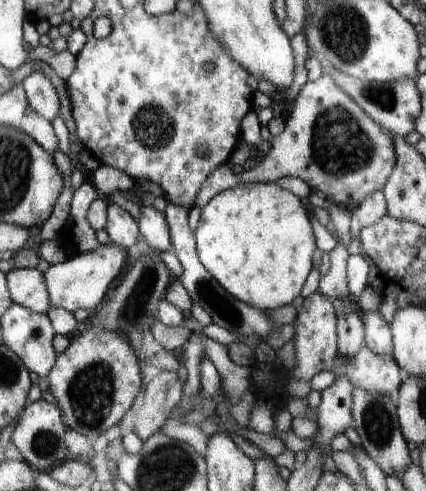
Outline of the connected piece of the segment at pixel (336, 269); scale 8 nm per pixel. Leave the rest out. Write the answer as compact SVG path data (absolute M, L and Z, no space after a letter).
M341 242L329 252L329 269L319 283L318 293L331 299L347 299L350 295L349 283L347 283L349 256L347 246Z

